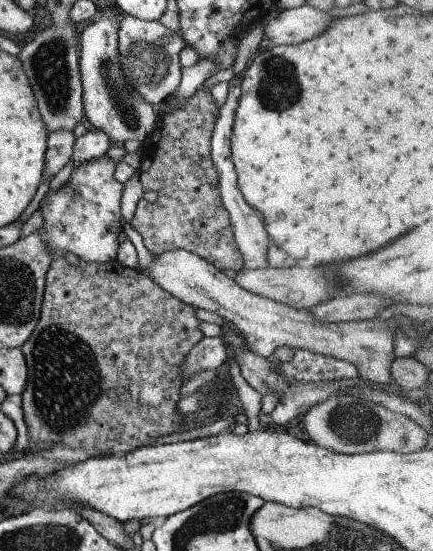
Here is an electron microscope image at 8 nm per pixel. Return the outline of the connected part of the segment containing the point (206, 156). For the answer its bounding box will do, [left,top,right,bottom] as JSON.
[129,86,243,272]

